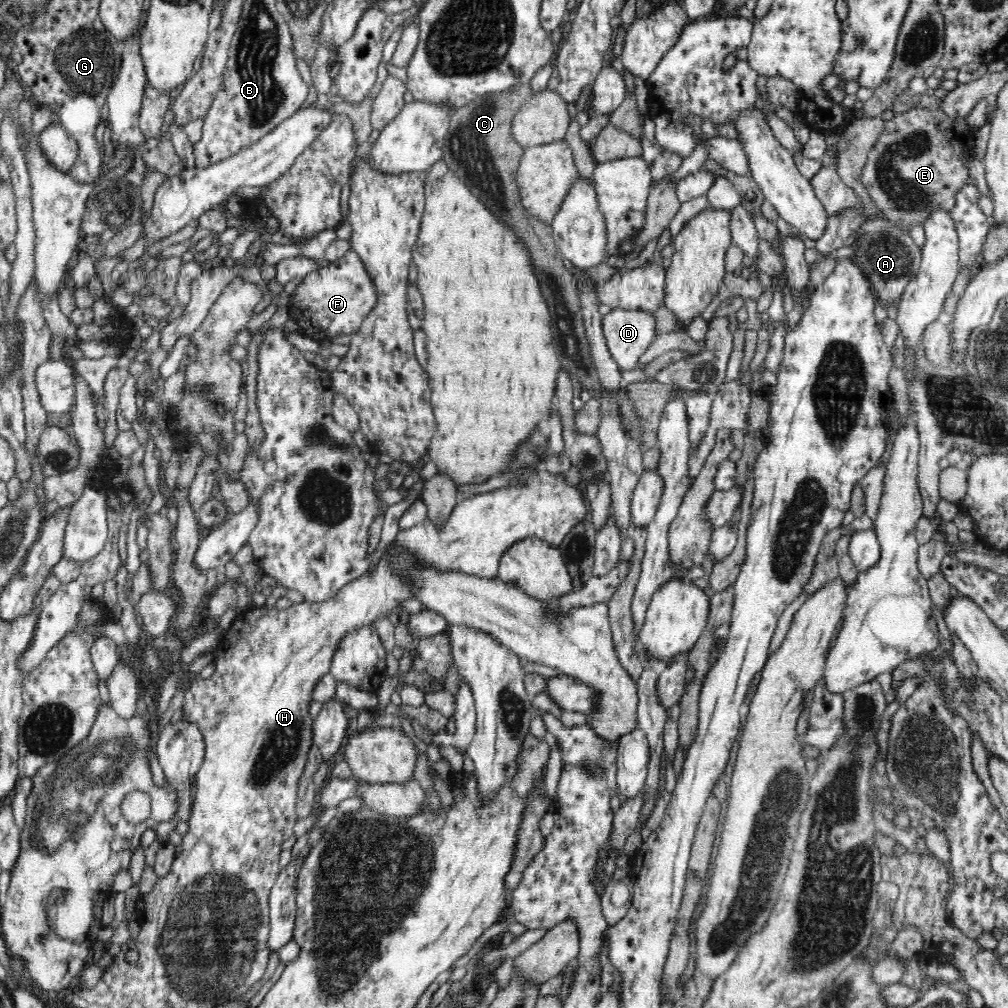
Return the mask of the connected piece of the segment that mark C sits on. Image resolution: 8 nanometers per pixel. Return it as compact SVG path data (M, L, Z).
M519 84L507 91L476 98L466 106L452 111L449 132L443 147L443 162L446 162L462 183L466 184L502 223L513 228L516 236L529 251L534 275L538 279L540 292L551 316L551 332L560 369L565 370L570 379L577 380L582 388L588 389L592 398L599 399L603 394L603 385L590 353L574 275L564 266L564 258L552 239L551 225L533 217L522 206L515 180L524 149L513 138L511 125L516 112L532 96L530 84Z

